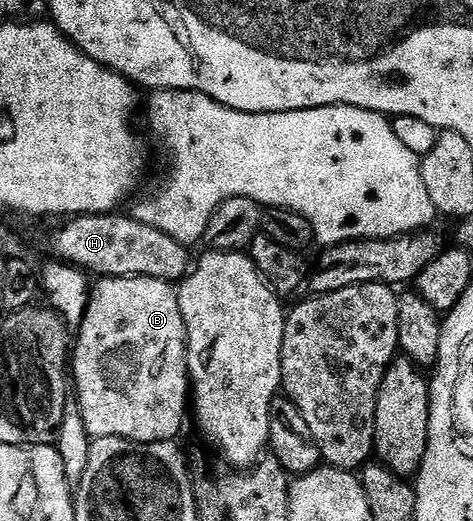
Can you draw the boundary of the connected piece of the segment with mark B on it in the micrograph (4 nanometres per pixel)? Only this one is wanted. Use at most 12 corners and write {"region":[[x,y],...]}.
{"region":[[169,281],[91,288],[72,389],[91,438],[168,441],[188,417]]}

